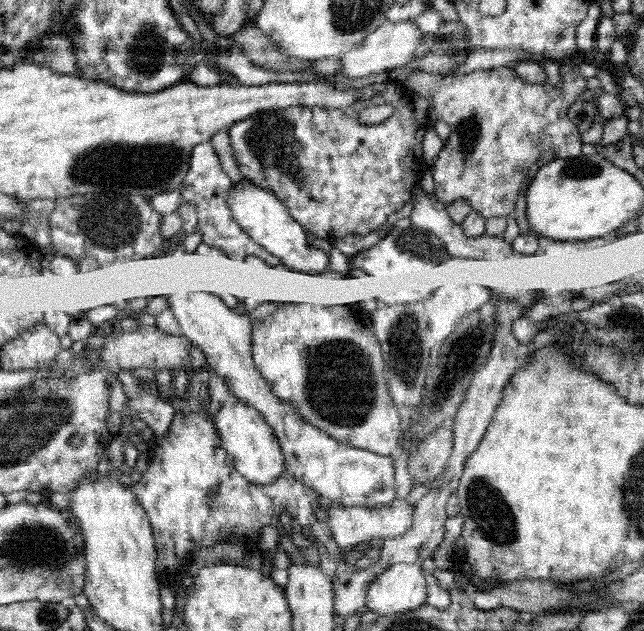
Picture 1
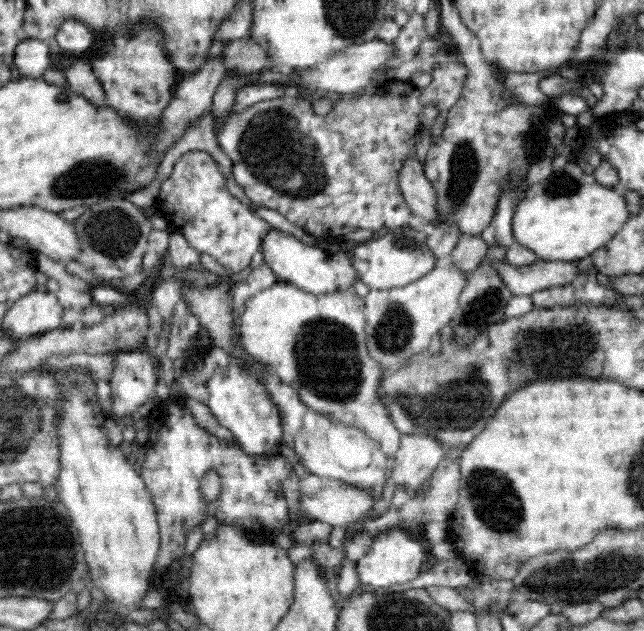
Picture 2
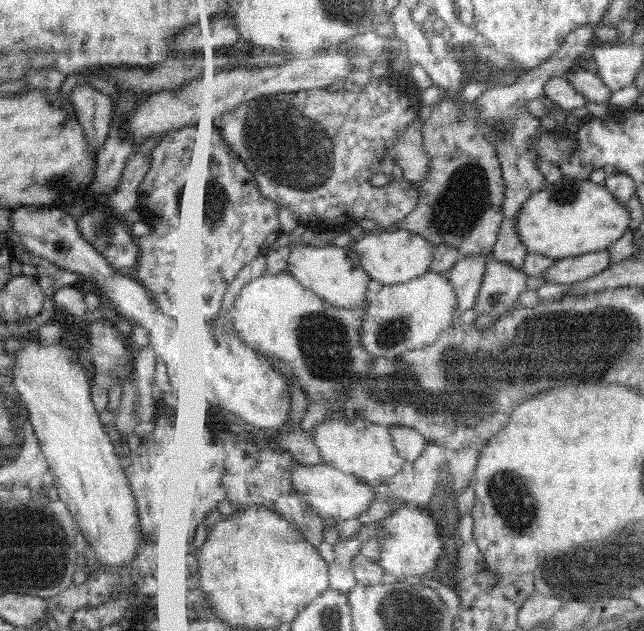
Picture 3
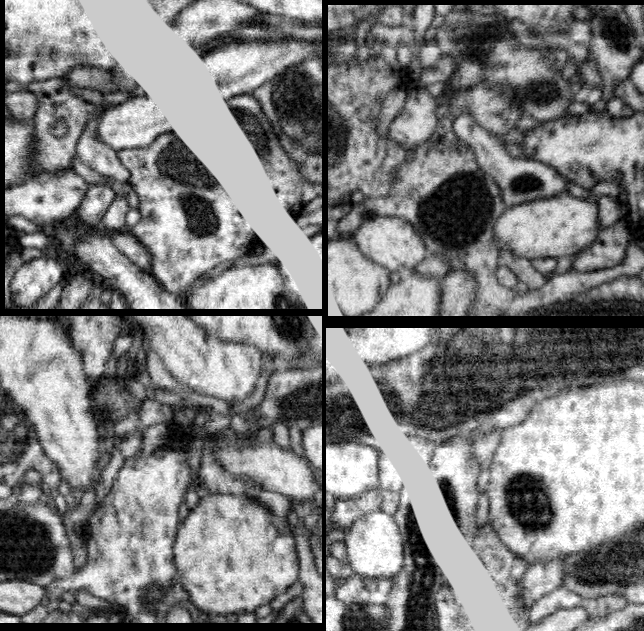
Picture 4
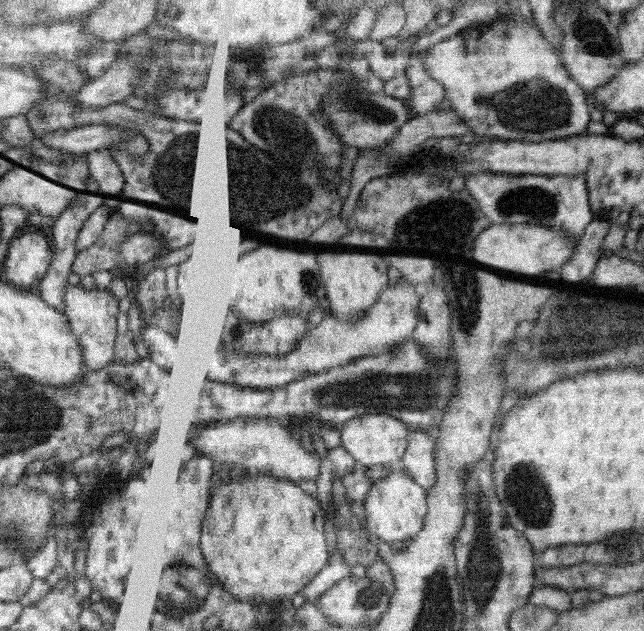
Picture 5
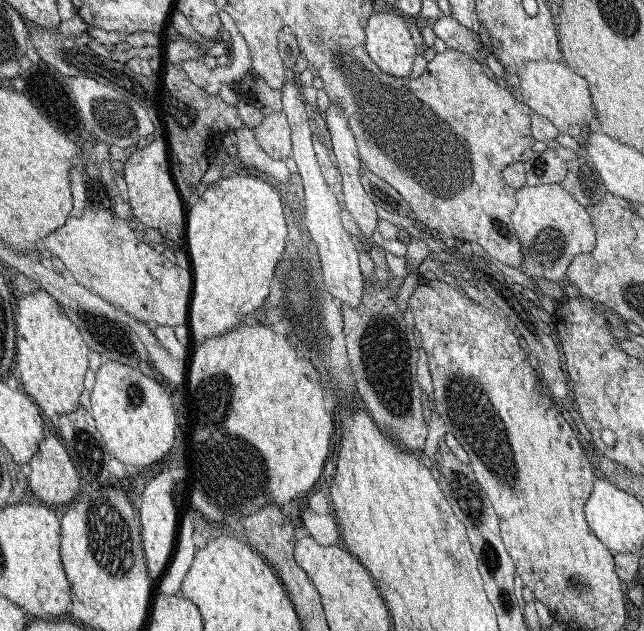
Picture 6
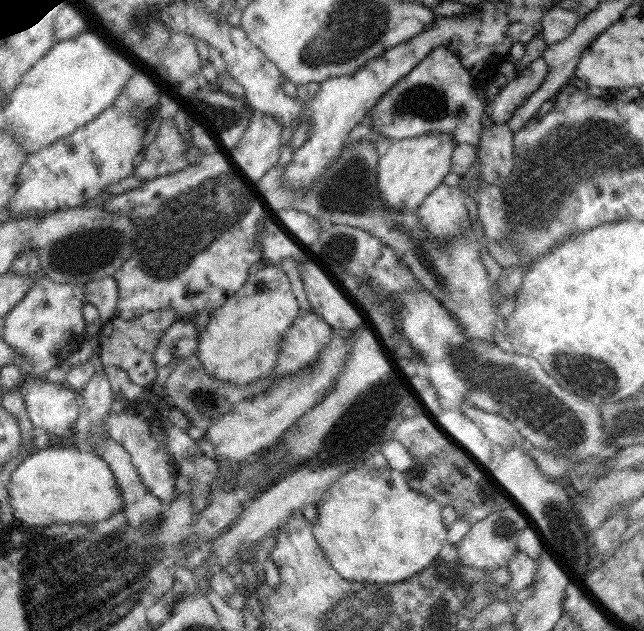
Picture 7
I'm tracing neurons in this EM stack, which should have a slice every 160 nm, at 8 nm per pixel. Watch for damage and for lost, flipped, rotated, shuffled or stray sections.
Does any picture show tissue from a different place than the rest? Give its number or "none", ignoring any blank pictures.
6

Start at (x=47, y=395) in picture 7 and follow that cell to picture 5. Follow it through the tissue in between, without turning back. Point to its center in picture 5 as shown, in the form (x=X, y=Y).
(x=31, y=255)

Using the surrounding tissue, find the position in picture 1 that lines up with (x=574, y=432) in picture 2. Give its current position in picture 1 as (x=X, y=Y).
(x=575, y=451)

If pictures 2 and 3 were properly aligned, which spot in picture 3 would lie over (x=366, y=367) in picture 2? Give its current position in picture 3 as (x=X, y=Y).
(x=380, y=367)

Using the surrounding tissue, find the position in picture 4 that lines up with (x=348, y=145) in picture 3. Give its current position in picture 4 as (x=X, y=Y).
(x=365, y=138)

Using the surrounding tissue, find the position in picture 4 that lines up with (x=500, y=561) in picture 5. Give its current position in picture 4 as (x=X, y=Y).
(x=508, y=567)

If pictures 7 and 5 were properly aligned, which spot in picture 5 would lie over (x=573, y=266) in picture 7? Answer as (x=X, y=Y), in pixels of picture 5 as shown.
(x=595, y=396)

